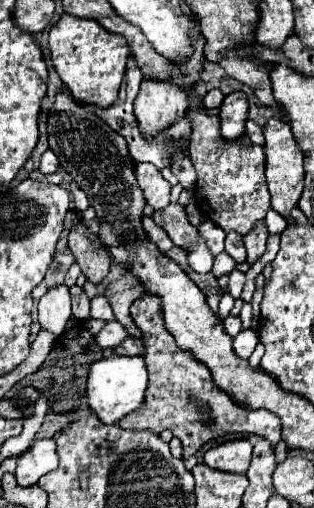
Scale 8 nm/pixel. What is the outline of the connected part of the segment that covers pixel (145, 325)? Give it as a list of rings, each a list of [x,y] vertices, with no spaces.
[[[143,294],[131,304],[131,318],[141,330],[141,338],[145,344],[143,360],[149,372],[149,384],[145,390],[145,400],[139,410],[121,418],[119,426],[129,430],[151,430],[153,434],[161,434],[163,430],[171,430],[183,444],[183,458],[191,458],[199,452],[199,448],[211,440],[217,440],[225,434],[243,432],[257,434],[267,438],[273,446],[281,440],[281,420],[277,414],[267,410],[247,410],[235,404],[223,390],[215,386],[211,380],[209,368],[199,362],[191,352],[181,350],[175,344],[175,338],[165,328],[161,298],[155,294]]]

